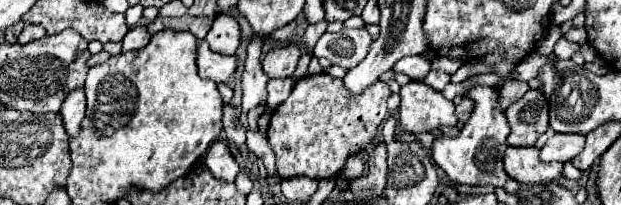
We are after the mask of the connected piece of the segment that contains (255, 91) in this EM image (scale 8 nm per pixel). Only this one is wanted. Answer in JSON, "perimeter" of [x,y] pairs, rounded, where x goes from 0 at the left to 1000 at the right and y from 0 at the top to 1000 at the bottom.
{"perimeter":[[[407,171],[404,210],[398,220],[398,288],[395,288],[395,346],[391,346],[391,551],[401,551],[407,522],[414,522],[424,483],[430,483],[430,395],[433,376],[420,337],[420,239],[424,239],[424,180]]]}

